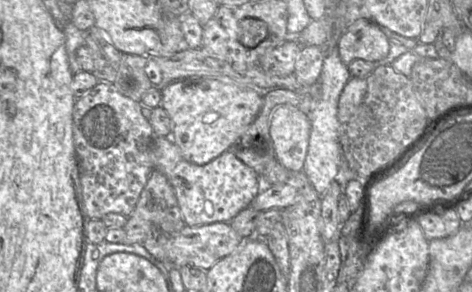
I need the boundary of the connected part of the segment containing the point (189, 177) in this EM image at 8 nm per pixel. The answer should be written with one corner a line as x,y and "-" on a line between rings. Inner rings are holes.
155,137
152,146
153,167
159,170
174,190
185,225
197,227
215,222
231,222
263,187
261,177
240,161
231,151
225,151
204,165
186,161
179,149
167,137

